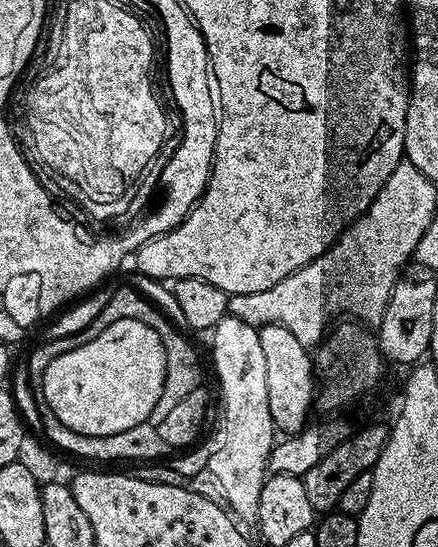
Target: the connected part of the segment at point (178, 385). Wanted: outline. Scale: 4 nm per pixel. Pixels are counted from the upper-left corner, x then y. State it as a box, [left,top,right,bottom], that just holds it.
[91,288,203,418]

